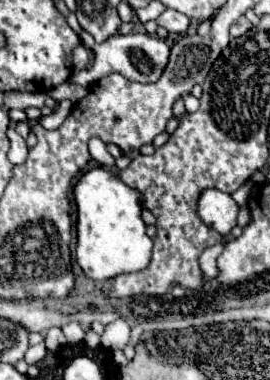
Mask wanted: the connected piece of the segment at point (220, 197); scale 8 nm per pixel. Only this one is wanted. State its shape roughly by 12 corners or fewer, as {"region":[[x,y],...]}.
{"region":[[217,189],[201,193],[197,213],[223,237],[237,225],[239,207]]}

